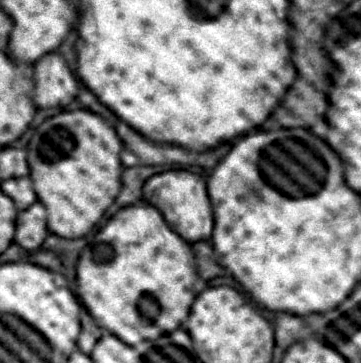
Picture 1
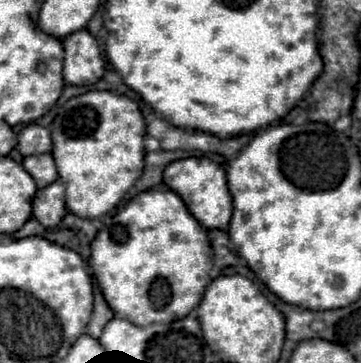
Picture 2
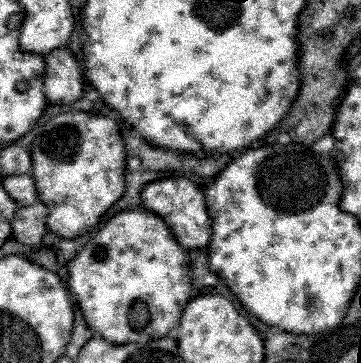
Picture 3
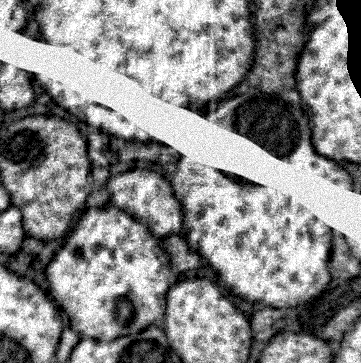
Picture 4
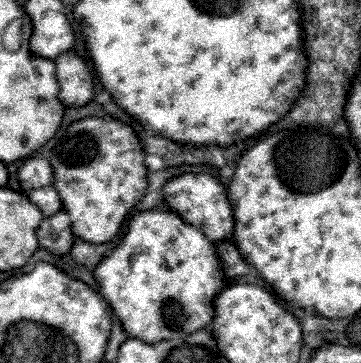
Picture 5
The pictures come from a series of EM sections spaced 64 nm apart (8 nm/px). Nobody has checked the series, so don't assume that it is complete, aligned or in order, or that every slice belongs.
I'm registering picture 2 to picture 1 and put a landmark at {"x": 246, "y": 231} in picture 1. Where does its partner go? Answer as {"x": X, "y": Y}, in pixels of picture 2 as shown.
{"x": 263, "y": 222}

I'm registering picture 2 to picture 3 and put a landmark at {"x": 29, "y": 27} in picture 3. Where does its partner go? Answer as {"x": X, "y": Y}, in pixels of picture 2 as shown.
{"x": 49, "y": 7}

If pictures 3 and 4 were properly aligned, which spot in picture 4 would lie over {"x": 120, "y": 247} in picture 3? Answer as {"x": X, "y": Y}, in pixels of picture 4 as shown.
{"x": 95, "y": 246}

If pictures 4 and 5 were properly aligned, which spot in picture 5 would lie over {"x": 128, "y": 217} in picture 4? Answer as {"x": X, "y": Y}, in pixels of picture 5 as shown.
{"x": 183, "y": 218}

